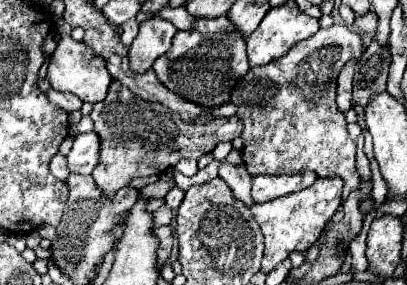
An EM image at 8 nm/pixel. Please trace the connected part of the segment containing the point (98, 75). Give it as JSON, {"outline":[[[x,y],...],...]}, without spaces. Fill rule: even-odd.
{"outline":[[[61,18],[55,22],[55,30],[59,32],[59,44],[51,56],[51,64],[47,70],[47,78],[51,80],[51,86],[59,92],[71,92],[77,94],[83,102],[101,102],[107,96],[109,84],[111,84],[111,74],[107,72],[107,64],[105,58],[97,56],[87,44],[83,42],[75,42],[71,38],[71,26],[65,24]]]}

